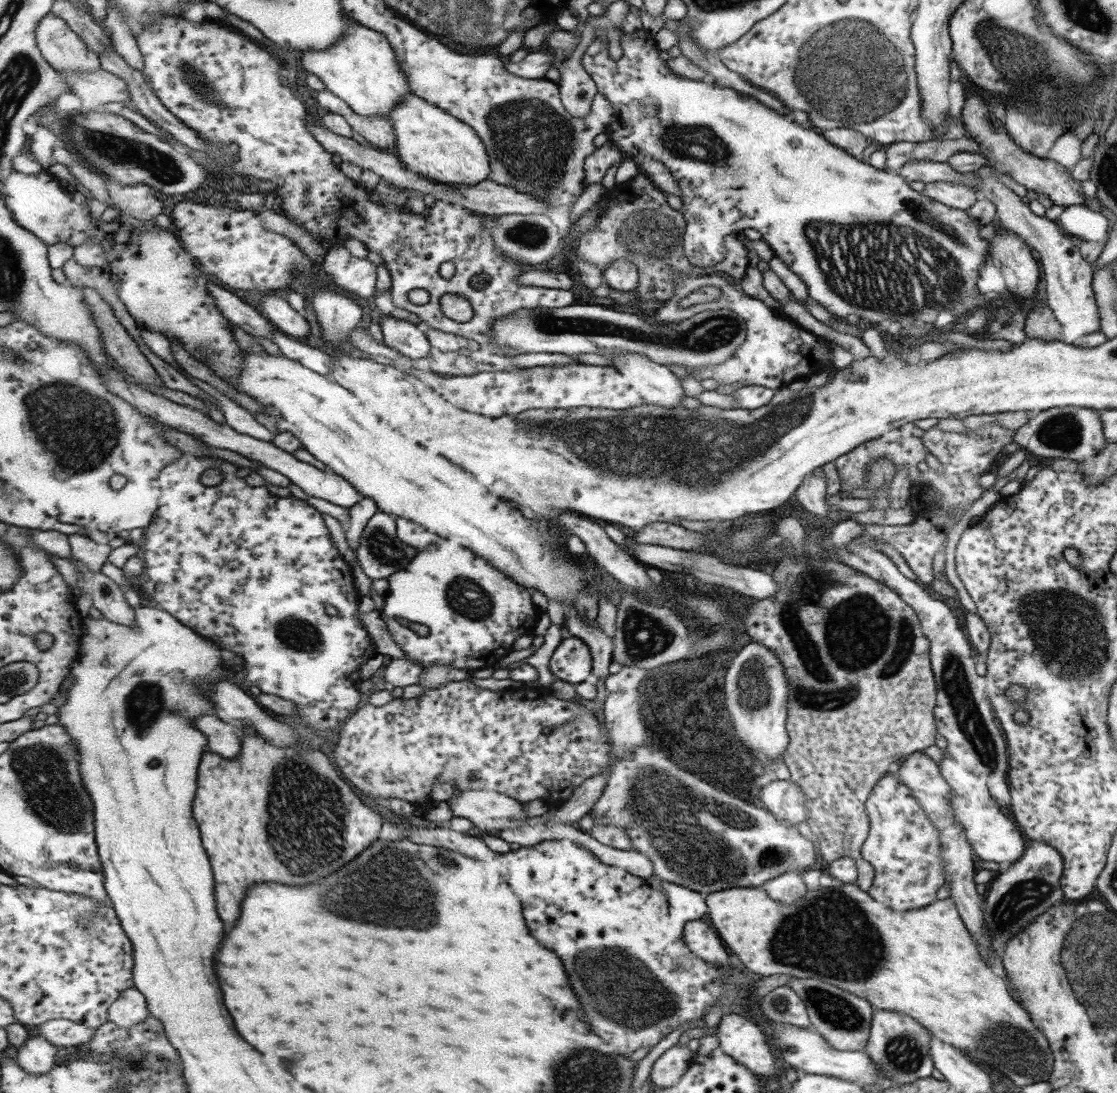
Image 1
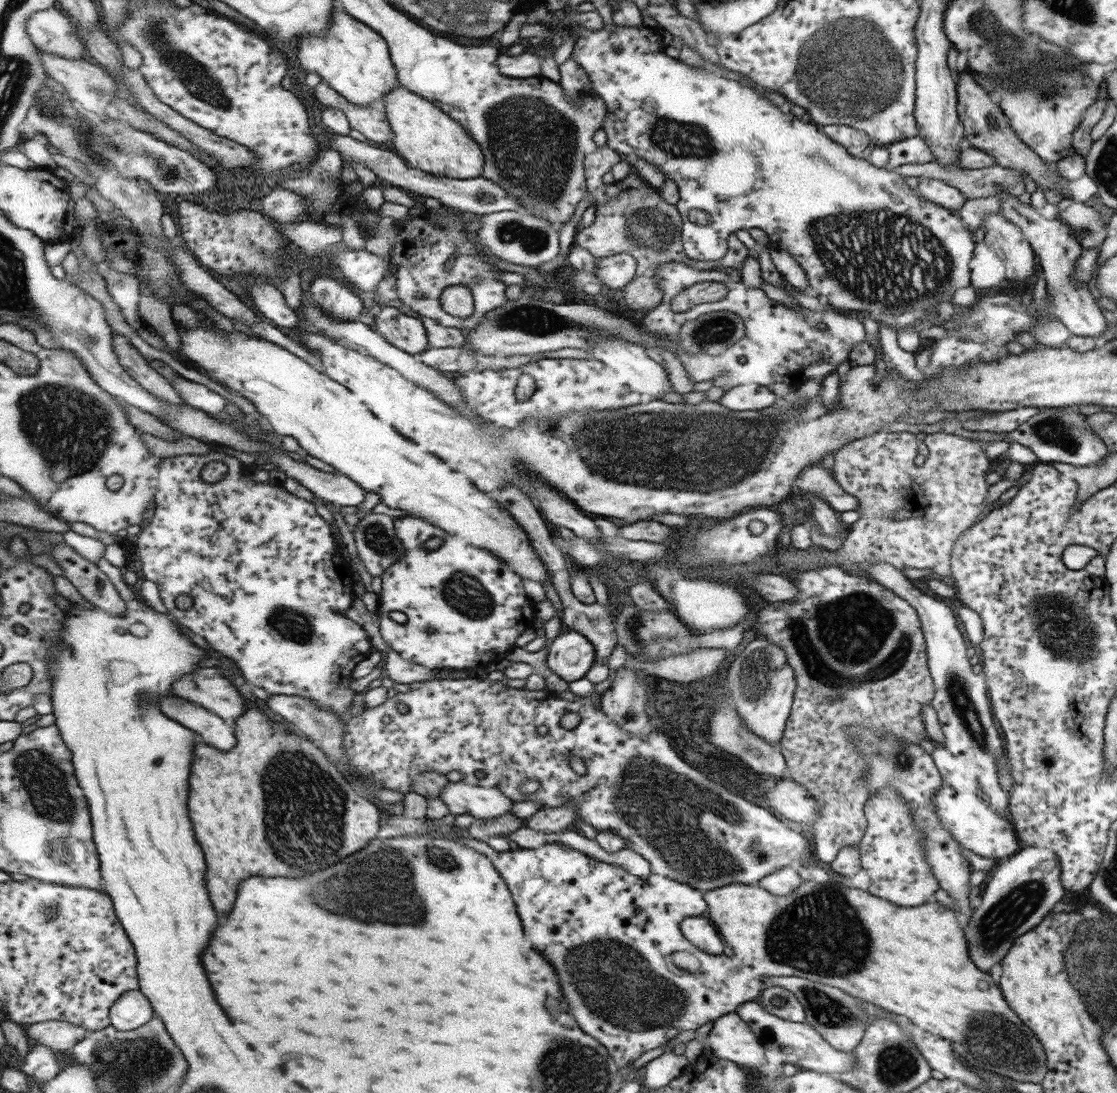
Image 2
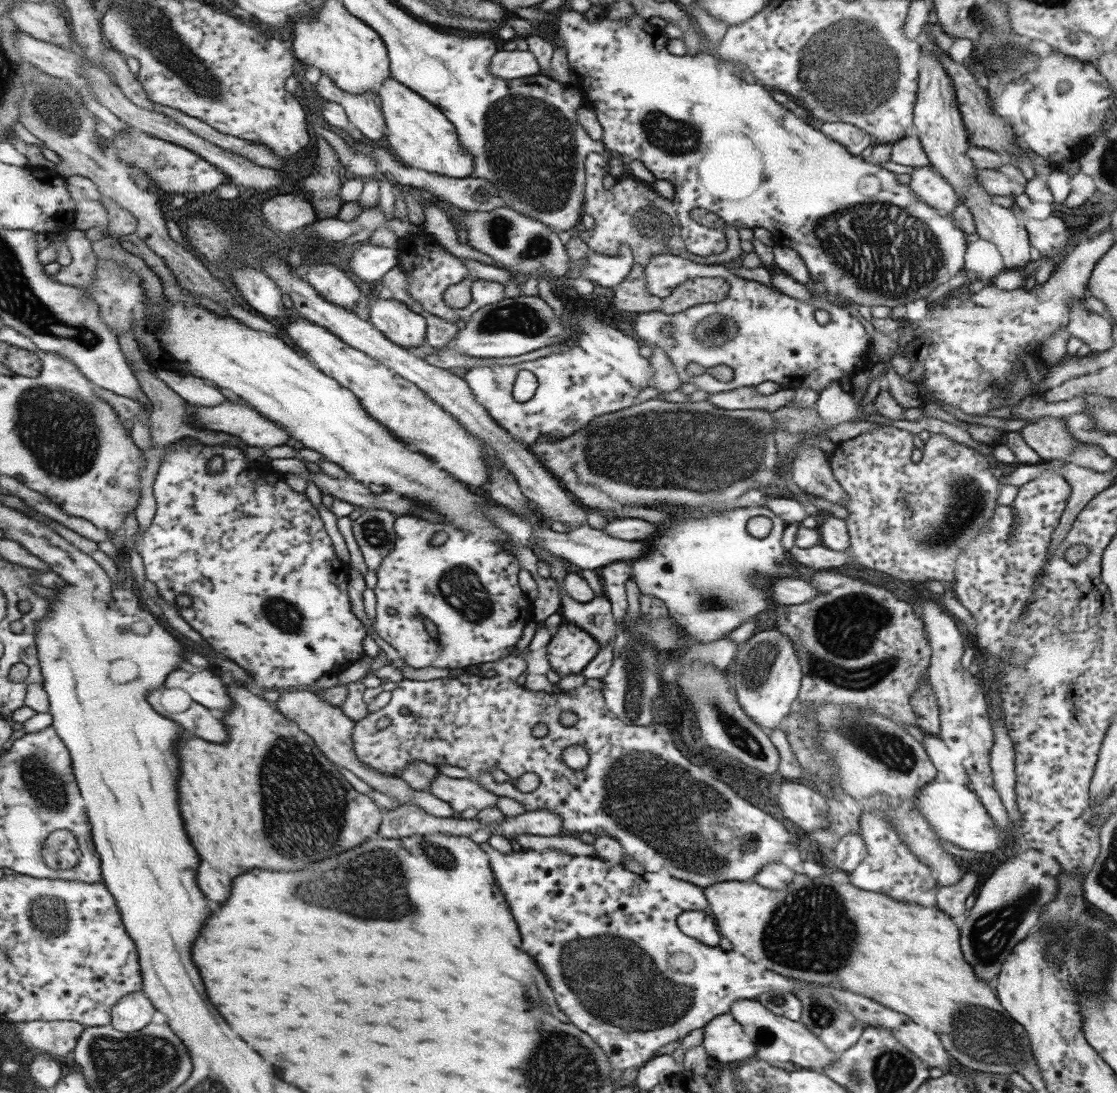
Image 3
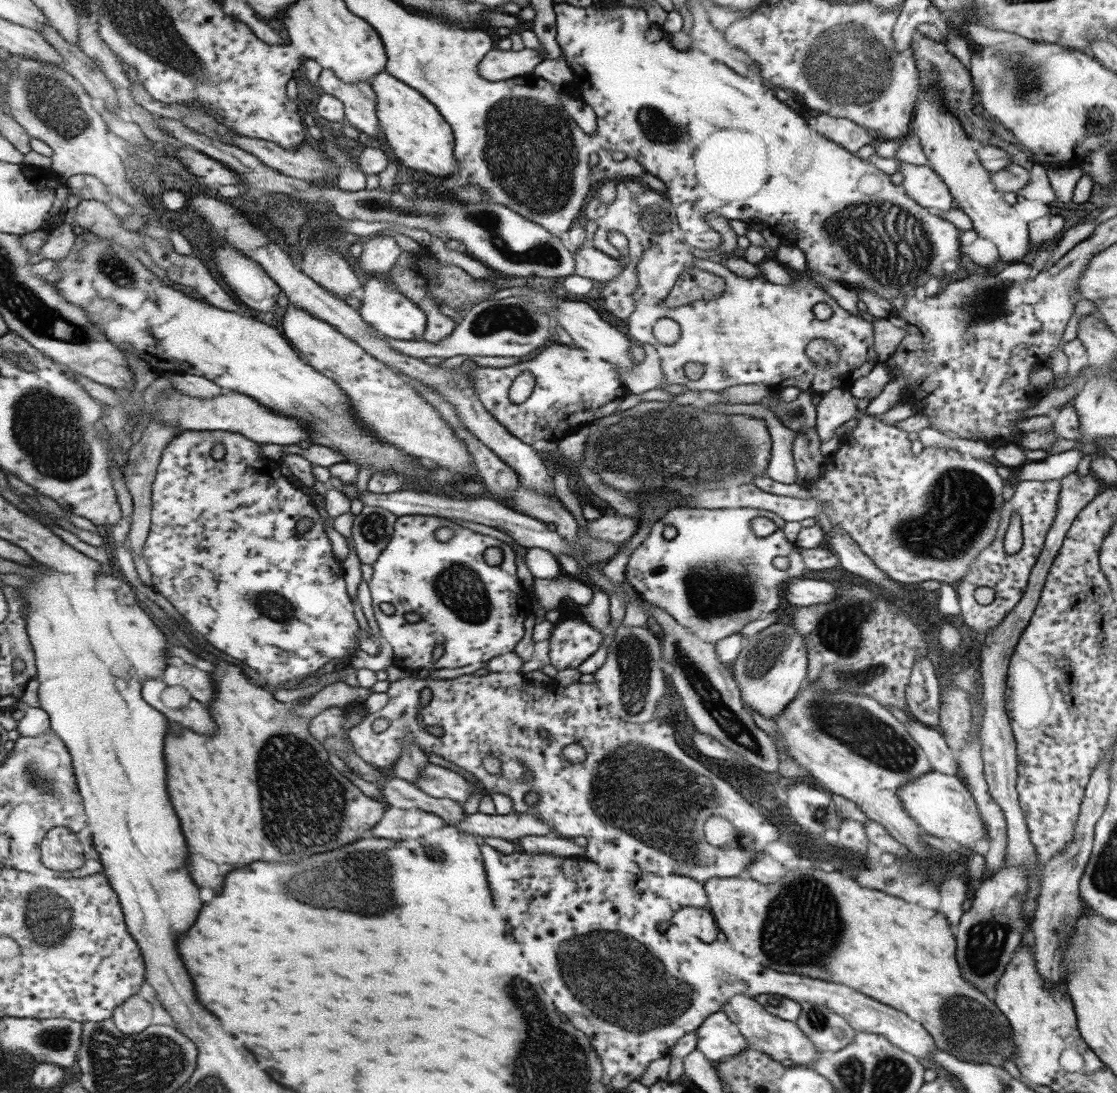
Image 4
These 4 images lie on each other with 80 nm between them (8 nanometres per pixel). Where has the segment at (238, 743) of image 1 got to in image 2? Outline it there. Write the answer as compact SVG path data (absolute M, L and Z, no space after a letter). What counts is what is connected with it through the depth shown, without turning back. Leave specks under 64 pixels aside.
M161 699L160 708L173 720L179 721L187 728L199 733L203 742L208 745L222 751L235 748L238 740L233 721L226 721L197 703L192 704L192 708L188 709L183 706L175 706L169 700Z

